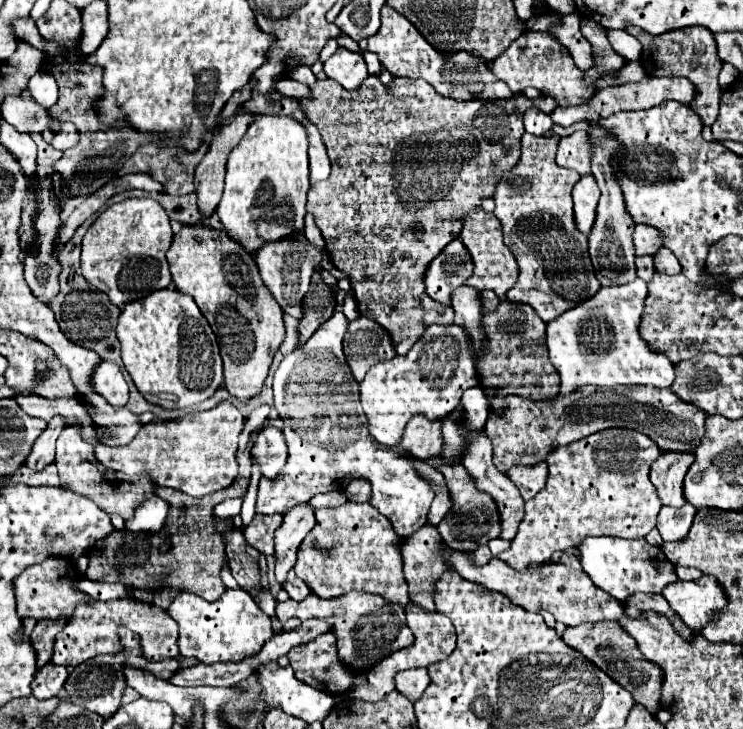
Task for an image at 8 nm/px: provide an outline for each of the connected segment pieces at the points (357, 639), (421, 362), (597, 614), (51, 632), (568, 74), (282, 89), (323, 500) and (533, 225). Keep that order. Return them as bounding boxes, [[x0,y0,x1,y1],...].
[[275,591,413,669],[361,323,477,447],[441,545,623,627],[31,621,65,667],[491,31,597,107],[275,77,311,97],[309,491,347,509],[493,133,601,321]]

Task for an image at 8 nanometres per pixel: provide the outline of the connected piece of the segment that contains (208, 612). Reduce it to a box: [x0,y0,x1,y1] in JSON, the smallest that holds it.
[171,589,273,663]

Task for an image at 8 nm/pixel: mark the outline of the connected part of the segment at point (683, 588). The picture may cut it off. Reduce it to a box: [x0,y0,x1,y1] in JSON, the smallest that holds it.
[663,575,727,629]

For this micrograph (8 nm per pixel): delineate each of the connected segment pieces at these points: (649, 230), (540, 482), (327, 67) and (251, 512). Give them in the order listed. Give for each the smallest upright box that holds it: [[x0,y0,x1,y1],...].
[[633,225,661,257],[505,461,547,501],[323,47,369,89],[240,461,262,530]]

